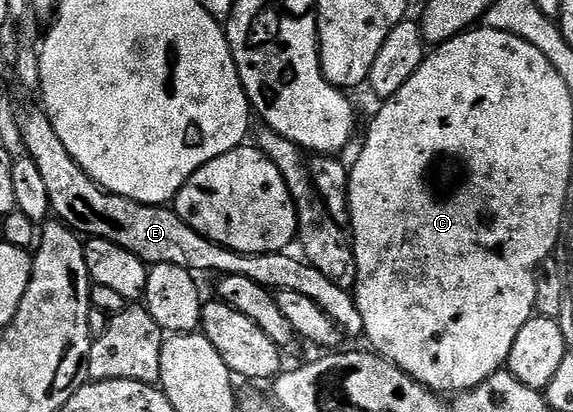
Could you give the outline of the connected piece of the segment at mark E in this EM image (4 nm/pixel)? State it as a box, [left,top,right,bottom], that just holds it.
[16,110,363,337]

